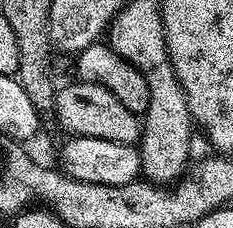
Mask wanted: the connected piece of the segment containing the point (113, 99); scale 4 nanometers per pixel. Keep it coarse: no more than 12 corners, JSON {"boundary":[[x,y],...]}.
{"boundary":[[72,80],[55,92],[64,135],[135,146],[140,115],[109,88]]}

